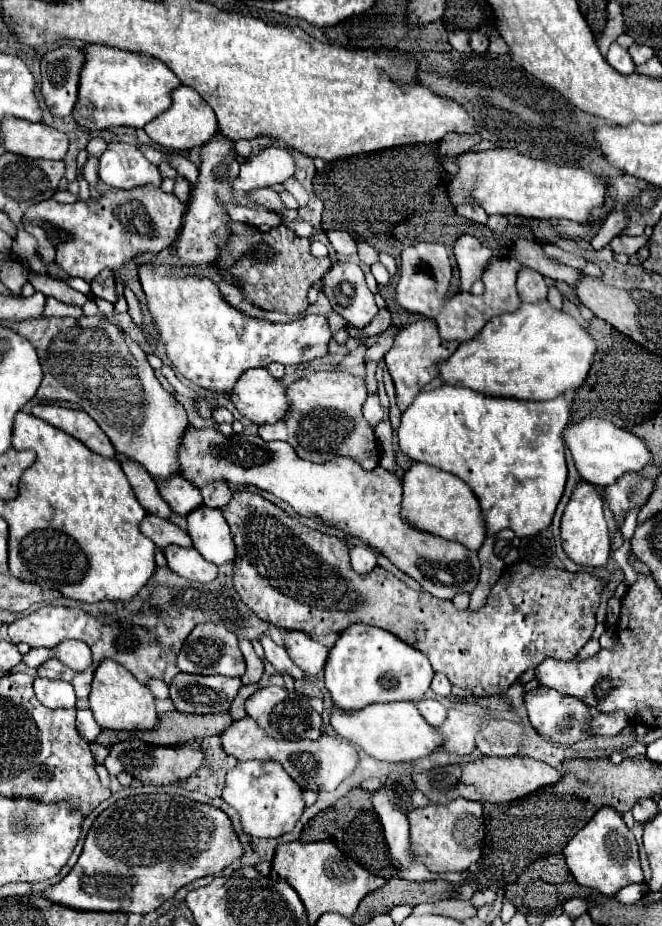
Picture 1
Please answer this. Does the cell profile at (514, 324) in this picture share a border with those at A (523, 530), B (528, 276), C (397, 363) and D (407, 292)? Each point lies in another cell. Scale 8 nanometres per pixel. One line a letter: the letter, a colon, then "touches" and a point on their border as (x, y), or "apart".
A: touches (500, 396)
B: touches (533, 302)
C: touches (447, 358)
D: touches (485, 325)

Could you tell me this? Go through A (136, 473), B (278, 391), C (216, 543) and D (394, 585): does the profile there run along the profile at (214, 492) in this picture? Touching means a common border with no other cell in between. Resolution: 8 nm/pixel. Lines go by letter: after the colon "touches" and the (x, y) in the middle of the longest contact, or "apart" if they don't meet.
A: apart
B: apart
C: touches (210, 506)
D: touches (229, 501)

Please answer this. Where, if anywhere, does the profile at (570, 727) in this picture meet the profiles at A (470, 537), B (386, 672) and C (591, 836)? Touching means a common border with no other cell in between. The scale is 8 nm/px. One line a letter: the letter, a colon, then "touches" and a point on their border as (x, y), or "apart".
A: apart
B: apart
C: apart

